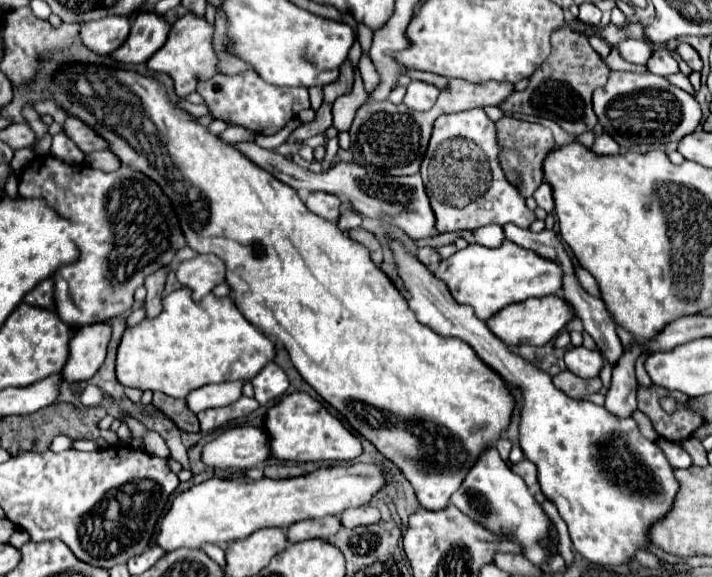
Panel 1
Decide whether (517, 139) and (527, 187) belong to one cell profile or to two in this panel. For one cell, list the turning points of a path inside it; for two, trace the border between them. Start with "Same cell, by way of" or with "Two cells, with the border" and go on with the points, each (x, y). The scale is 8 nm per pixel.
Same cell, by way of (530, 163)

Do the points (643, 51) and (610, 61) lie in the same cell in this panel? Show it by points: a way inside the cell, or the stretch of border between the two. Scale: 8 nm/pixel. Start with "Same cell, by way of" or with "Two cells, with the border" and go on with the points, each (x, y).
Two cells, with the border (615, 46), (617, 48), (617, 51), (619, 52), (619, 55), (625, 61), (628, 61), (629, 63), (634, 63), (638, 66), (646, 66)

